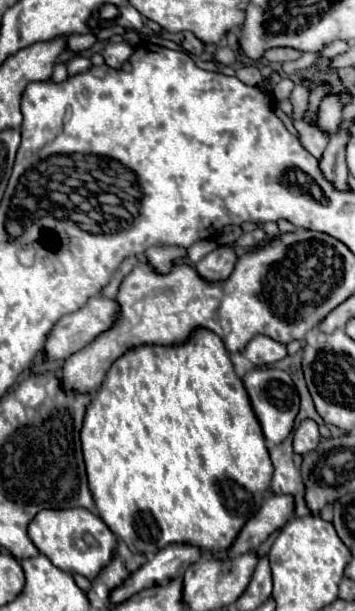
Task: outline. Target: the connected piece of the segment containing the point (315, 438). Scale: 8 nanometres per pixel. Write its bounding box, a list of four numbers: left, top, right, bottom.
[293,420,321,454]

